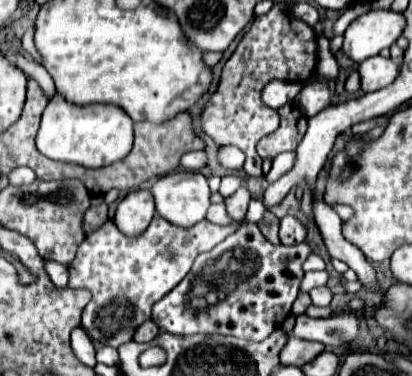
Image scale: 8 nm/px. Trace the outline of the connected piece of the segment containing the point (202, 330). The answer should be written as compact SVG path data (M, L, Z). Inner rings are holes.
M243 224L235 234L227 236L213 250L197 256L189 274L173 288L165 298L153 304L151 320L169 334L223 334L235 336L243 340L265 340L275 328L283 324L283 320L291 314L291 304L299 294L299 286L303 280L303 262L311 256L311 244L301 242L295 246L271 244L257 224Z

